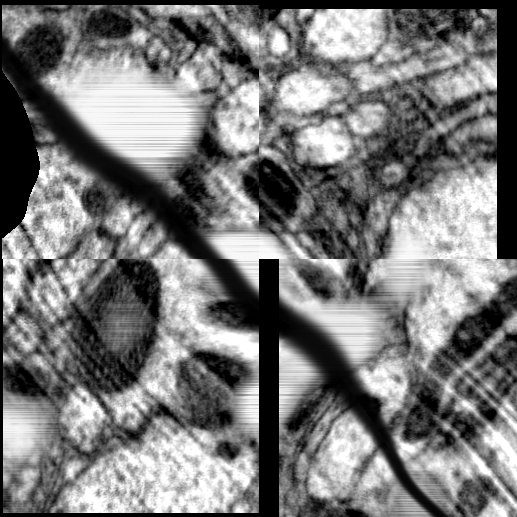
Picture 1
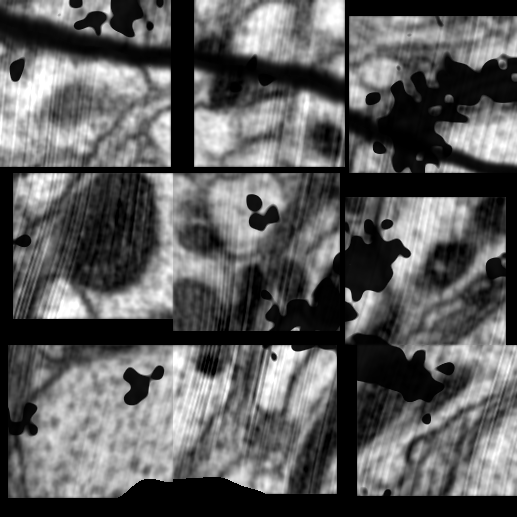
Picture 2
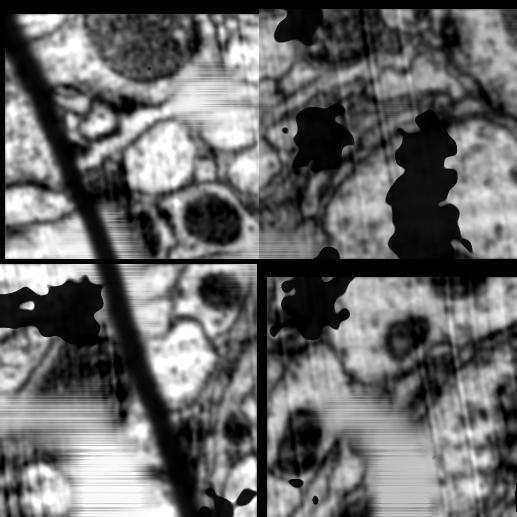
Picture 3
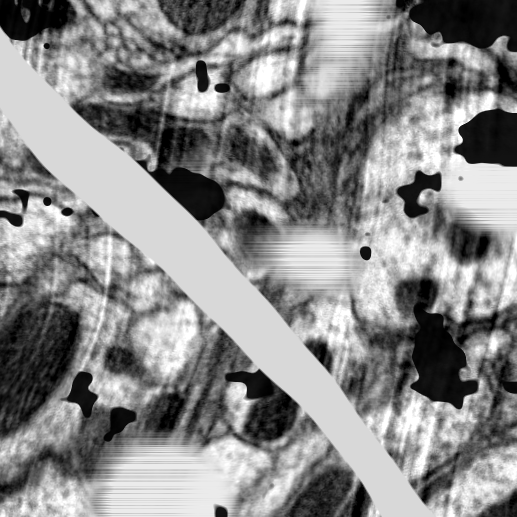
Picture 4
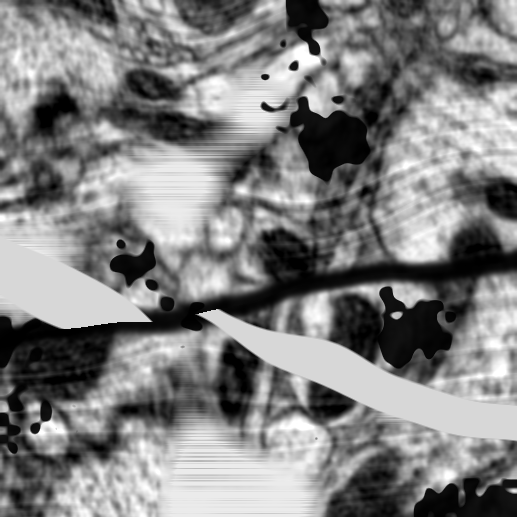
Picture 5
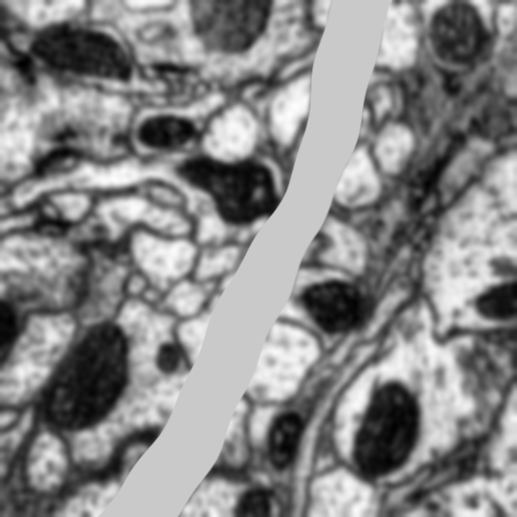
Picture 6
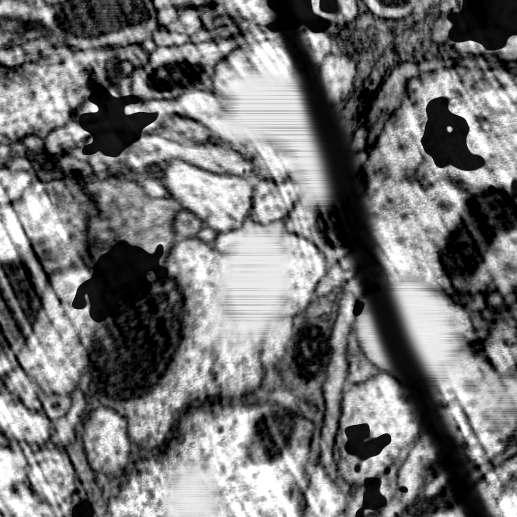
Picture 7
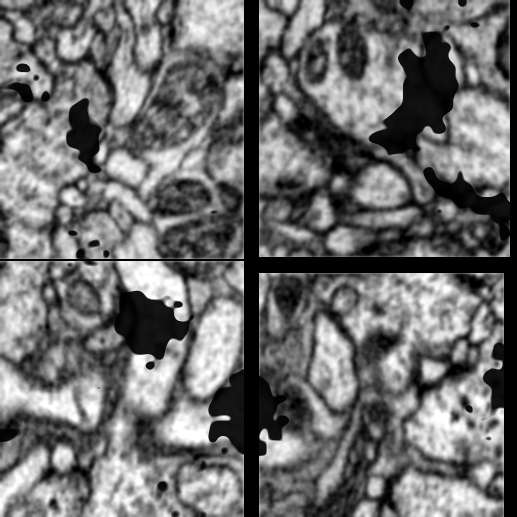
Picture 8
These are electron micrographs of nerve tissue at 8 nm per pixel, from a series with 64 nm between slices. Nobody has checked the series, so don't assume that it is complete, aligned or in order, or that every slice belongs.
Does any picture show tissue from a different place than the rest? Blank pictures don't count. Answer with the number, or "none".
8

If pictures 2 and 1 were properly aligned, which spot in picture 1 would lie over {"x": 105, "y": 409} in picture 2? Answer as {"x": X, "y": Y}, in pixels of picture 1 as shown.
{"x": 123, "y": 496}

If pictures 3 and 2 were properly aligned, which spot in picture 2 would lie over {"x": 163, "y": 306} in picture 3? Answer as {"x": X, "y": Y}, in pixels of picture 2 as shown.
{"x": 264, "y": 147}

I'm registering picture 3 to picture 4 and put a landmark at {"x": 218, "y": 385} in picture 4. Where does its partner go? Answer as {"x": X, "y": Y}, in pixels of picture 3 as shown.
{"x": 232, "y": 402}

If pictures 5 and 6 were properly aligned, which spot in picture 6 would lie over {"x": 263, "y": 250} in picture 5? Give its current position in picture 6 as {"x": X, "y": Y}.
{"x": 316, "y": 299}

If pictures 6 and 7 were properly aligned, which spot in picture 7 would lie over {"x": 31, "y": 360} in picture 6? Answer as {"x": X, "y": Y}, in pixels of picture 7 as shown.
{"x": 63, "y": 334}

